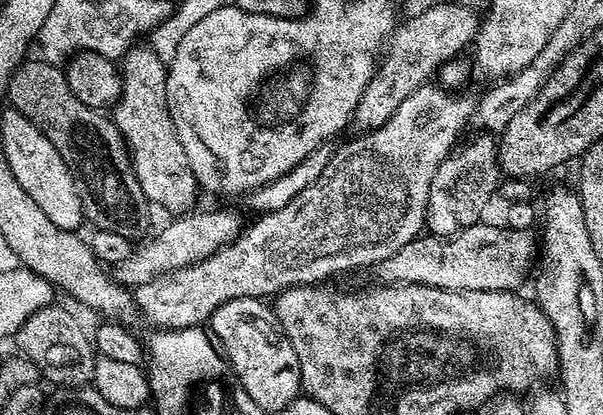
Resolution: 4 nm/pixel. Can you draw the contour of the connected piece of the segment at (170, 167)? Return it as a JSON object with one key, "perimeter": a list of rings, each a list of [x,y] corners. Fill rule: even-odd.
{"perimeter":[[[148,44],[129,49],[119,61],[121,94],[111,109],[111,120],[117,125],[133,160],[133,170],[139,179],[146,202],[166,209],[169,215],[184,215],[194,208],[199,186],[187,163],[183,145],[175,135],[171,111],[167,107],[167,65],[157,57]]]}

